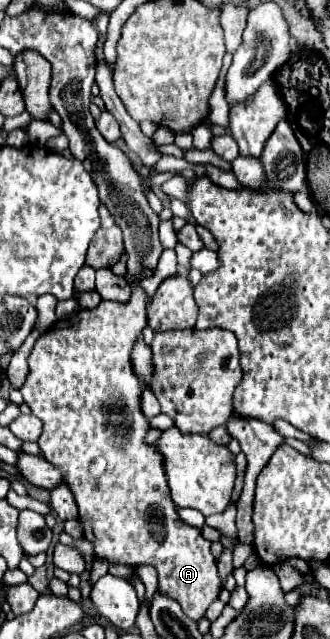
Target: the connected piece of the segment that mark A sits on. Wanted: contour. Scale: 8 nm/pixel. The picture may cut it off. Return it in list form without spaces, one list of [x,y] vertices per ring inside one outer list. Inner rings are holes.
[[[135,284],[131,290],[131,298],[127,302],[113,302],[113,300],[101,300],[101,304],[93,310],[87,312],[79,312],[79,320],[71,326],[51,326],[45,334],[41,334],[27,358],[29,362],[29,374],[25,384],[21,386],[21,394],[23,400],[27,402],[27,406],[31,408],[31,412],[41,418],[43,422],[43,436],[39,438],[39,448],[43,452],[43,456],[61,470],[63,480],[69,484],[77,506],[79,506],[79,522],[83,524],[83,536],[87,540],[91,540],[95,544],[95,556],[99,558],[107,558],[113,564],[127,564],[127,566],[139,566],[139,564],[153,564],[159,572],[159,588],[169,594],[171,598],[175,598],[183,612],[191,618],[191,620],[199,620],[205,610],[209,608],[209,604],[219,596],[221,592],[221,580],[217,574],[217,566],[215,566],[215,558],[211,554],[211,542],[203,538],[201,530],[195,526],[185,524],[179,514],[177,514],[177,506],[171,500],[171,492],[167,488],[167,476],[165,476],[165,466],[163,466],[163,454],[159,452],[159,448],[155,444],[147,444],[145,436],[151,430],[151,424],[147,420],[147,416],[141,410],[141,394],[143,394],[143,386],[139,382],[139,376],[133,370],[133,362],[131,362],[131,352],[135,342],[143,336],[143,328],[147,326],[147,292]]]

